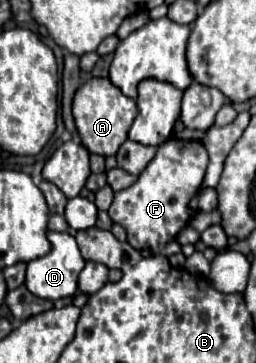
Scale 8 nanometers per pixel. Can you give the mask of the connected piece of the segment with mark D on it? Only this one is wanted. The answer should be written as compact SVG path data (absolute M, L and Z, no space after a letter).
M47 232L47 238L51 242L51 252L35 258L27 264L27 278L25 278L25 286L31 294L45 298L45 300L59 300L59 298L67 298L67 296L75 296L77 294L77 276L85 266L85 260L75 244L75 238L71 234L63 234L63 232Z

